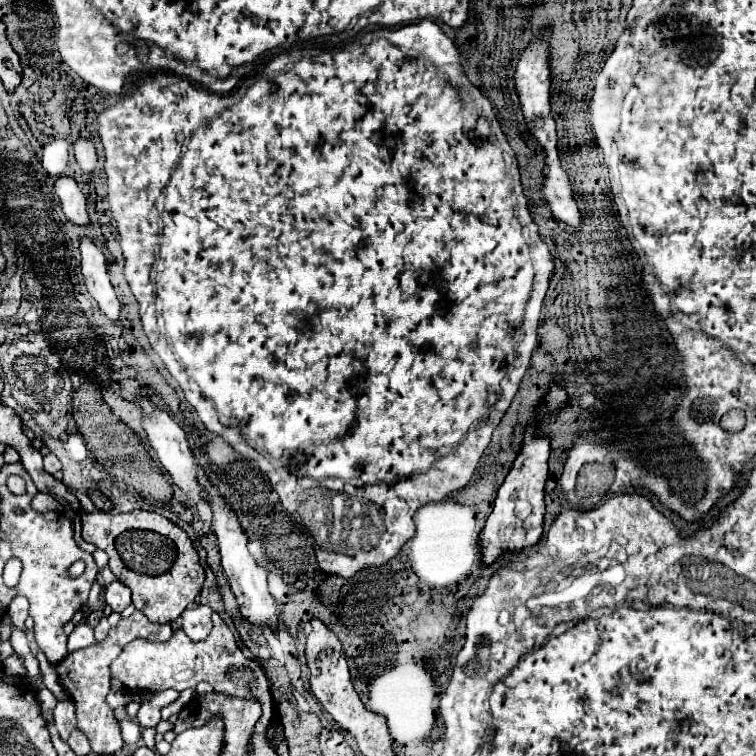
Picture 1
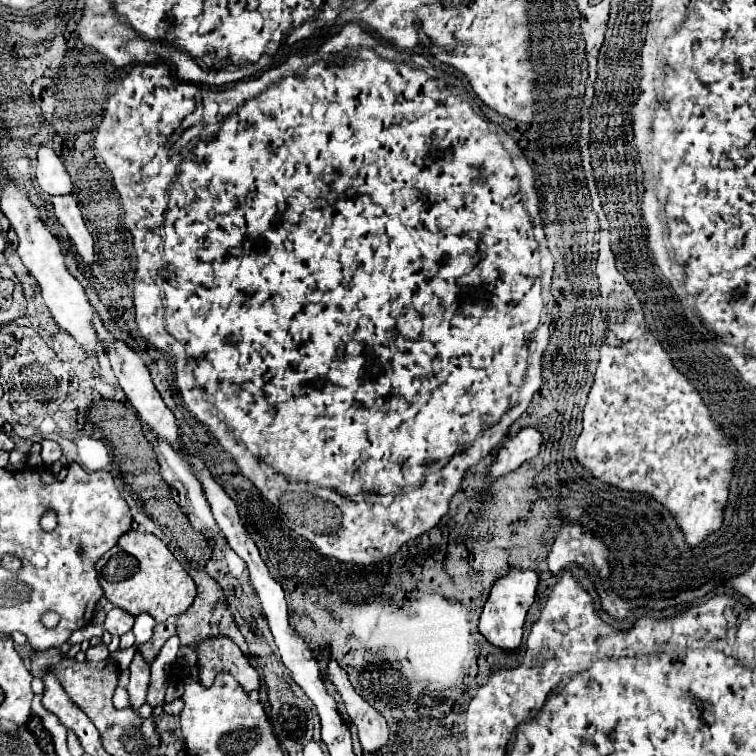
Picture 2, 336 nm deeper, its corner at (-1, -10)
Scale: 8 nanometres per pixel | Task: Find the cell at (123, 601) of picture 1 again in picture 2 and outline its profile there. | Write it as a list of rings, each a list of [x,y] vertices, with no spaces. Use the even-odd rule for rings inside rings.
[[[112,608],[104,620],[104,628],[114,636],[122,636],[134,626],[134,616],[122,608]]]

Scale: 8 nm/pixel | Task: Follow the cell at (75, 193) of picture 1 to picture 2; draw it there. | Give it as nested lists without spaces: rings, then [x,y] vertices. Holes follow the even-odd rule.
[[[40,146],[38,150],[36,180],[38,186],[50,196],[66,196],[72,192],[70,176],[50,146]]]

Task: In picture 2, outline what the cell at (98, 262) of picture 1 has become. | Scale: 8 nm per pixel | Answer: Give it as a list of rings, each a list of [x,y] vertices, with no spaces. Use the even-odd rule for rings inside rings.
[[[54,196],[52,204],[54,204],[56,218],[66,228],[72,244],[76,246],[76,252],[86,264],[92,264],[94,262],[94,240],[84,226],[84,218],[80,214],[78,202],[72,196]]]

